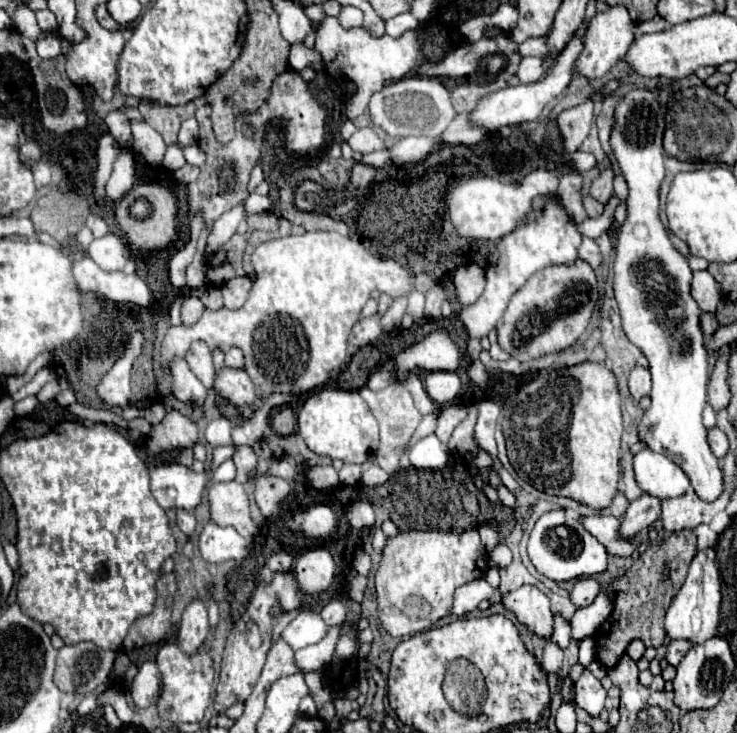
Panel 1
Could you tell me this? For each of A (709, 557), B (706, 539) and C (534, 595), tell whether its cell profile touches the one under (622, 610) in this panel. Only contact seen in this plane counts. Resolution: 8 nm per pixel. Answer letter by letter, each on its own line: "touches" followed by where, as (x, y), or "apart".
A: touches (677, 593)
B: touches (696, 538)
C: apart

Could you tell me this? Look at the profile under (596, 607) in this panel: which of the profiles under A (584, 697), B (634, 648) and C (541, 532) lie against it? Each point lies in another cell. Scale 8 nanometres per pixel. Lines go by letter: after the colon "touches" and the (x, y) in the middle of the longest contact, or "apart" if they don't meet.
A: apart
B: apart
C: apart

